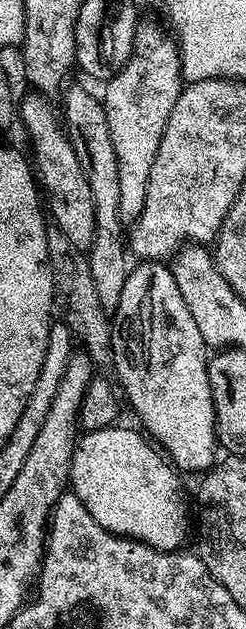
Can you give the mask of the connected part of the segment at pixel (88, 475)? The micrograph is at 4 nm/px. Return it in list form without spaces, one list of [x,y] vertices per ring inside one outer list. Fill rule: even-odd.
[[[115,426],[85,433],[75,445],[70,464],[73,495],[80,498],[92,518],[109,532],[138,540],[161,552],[179,551],[192,528],[192,512],[188,510],[179,473],[138,432]]]

